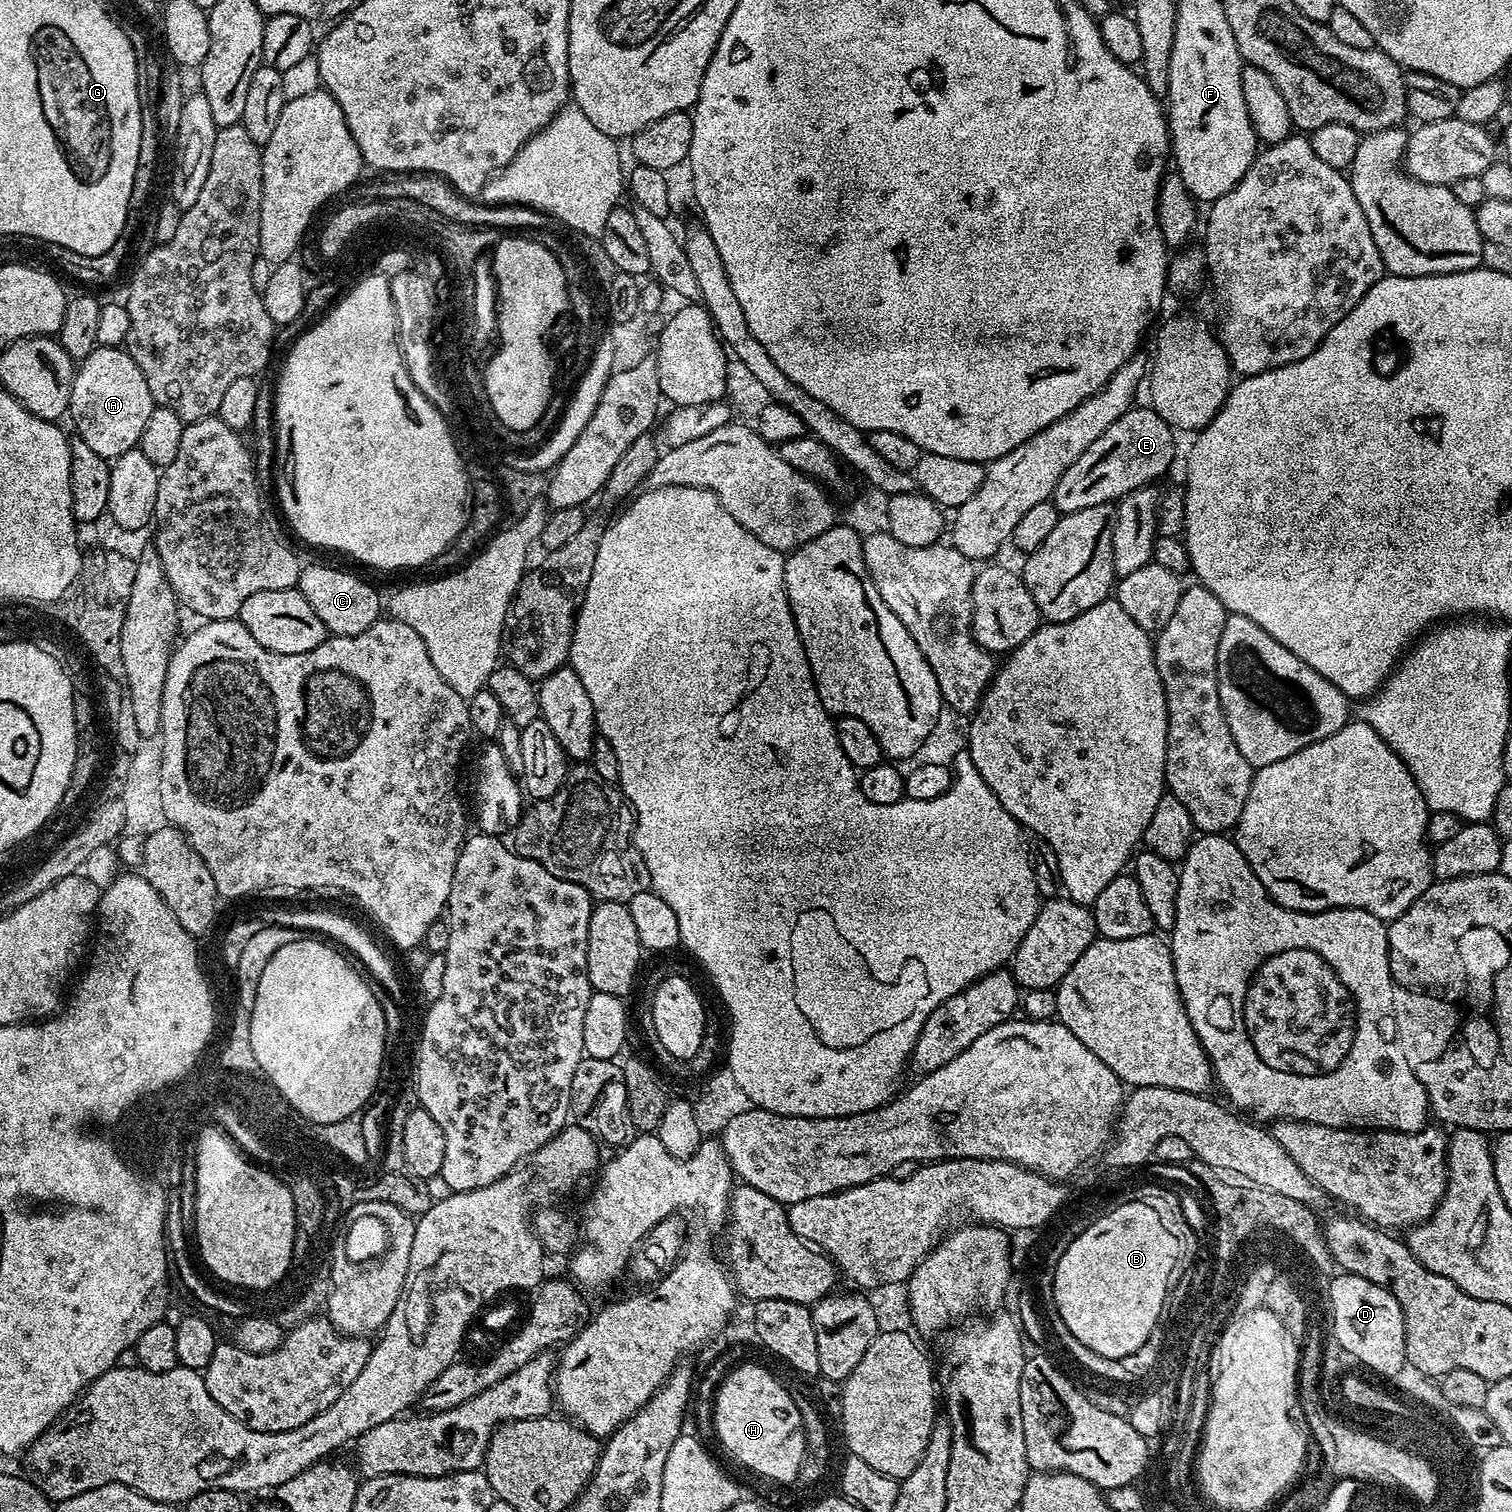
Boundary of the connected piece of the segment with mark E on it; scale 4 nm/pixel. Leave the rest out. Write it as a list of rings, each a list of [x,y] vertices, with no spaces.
[[[1151,406],[1129,408],[1090,450],[1058,478],[1058,486],[1052,491],[1051,501],[1062,514],[1086,510],[1086,506],[1119,502],[1130,490],[1155,485],[1159,476],[1168,472],[1172,455],[1176,452],[1174,429]]]

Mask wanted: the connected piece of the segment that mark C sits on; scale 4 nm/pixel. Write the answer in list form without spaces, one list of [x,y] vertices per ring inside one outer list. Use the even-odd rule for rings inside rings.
[[[305,563],[300,570],[298,591],[314,609],[314,614],[333,636],[353,636],[366,630],[381,619],[380,596],[360,576],[344,568],[331,568],[328,564]]]

